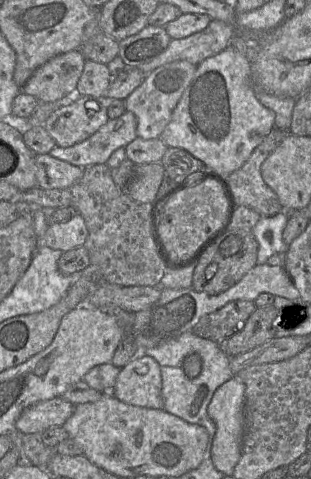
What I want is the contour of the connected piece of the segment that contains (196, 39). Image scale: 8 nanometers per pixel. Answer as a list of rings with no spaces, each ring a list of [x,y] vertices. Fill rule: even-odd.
[[[211,20],[202,31],[183,39],[172,39],[161,54],[138,68],[147,75],[160,66],[178,60],[185,60],[197,66],[204,59],[226,49],[235,35],[236,29],[233,26],[223,21]]]

